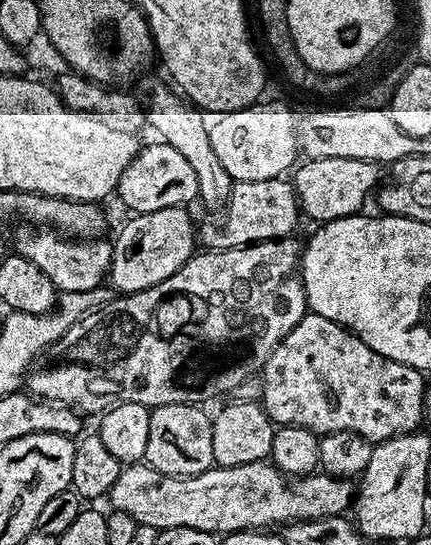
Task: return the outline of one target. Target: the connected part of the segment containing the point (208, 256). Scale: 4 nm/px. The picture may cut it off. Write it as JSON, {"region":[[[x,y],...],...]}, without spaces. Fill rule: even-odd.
{"region":[[[295,238],[271,239],[265,243],[252,243],[248,247],[231,247],[228,251],[217,251],[215,249],[197,250],[166,281],[154,285],[148,291],[136,291],[133,295],[121,294],[113,303],[105,307],[99,307],[86,317],[82,317],[54,345],[45,349],[38,362],[29,370],[26,376],[26,387],[31,394],[40,396],[65,407],[71,407],[77,412],[96,411],[103,413],[111,407],[120,403],[137,403],[146,408],[154,408],[158,405],[174,405],[175,403],[195,403],[197,405],[207,404],[207,399],[216,399],[219,395],[228,395],[235,387],[240,387],[251,375],[259,376],[263,372],[270,353],[298,325],[300,318],[306,313],[308,302],[304,296],[304,282],[300,279],[300,257],[302,254],[301,244],[295,243]]]}

